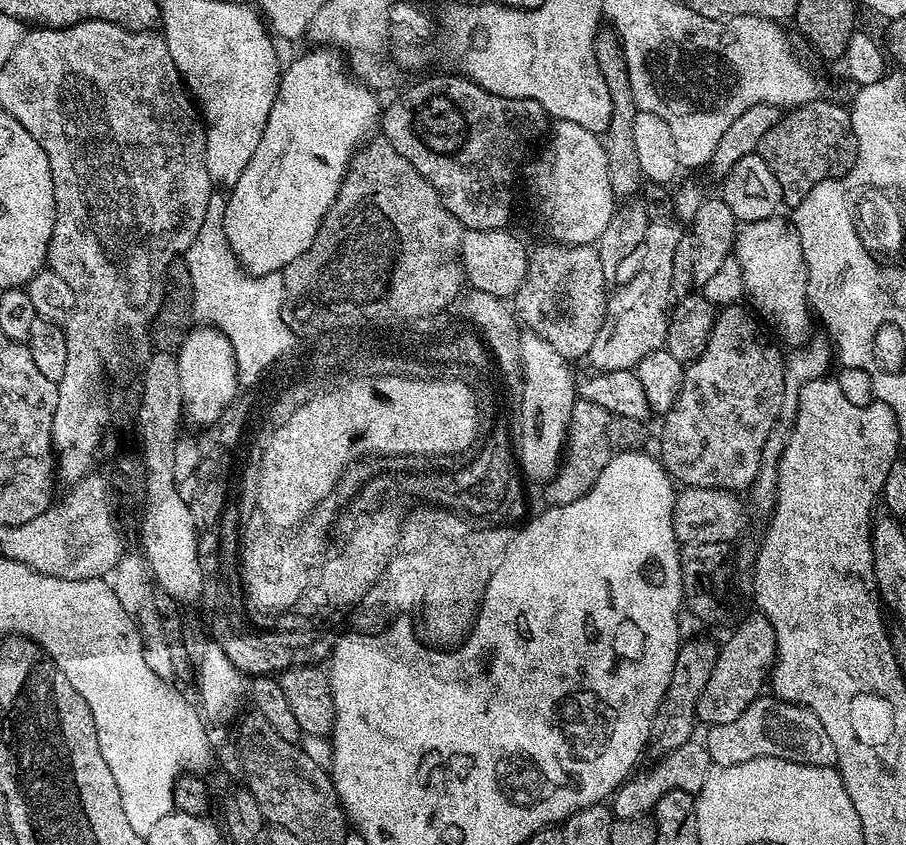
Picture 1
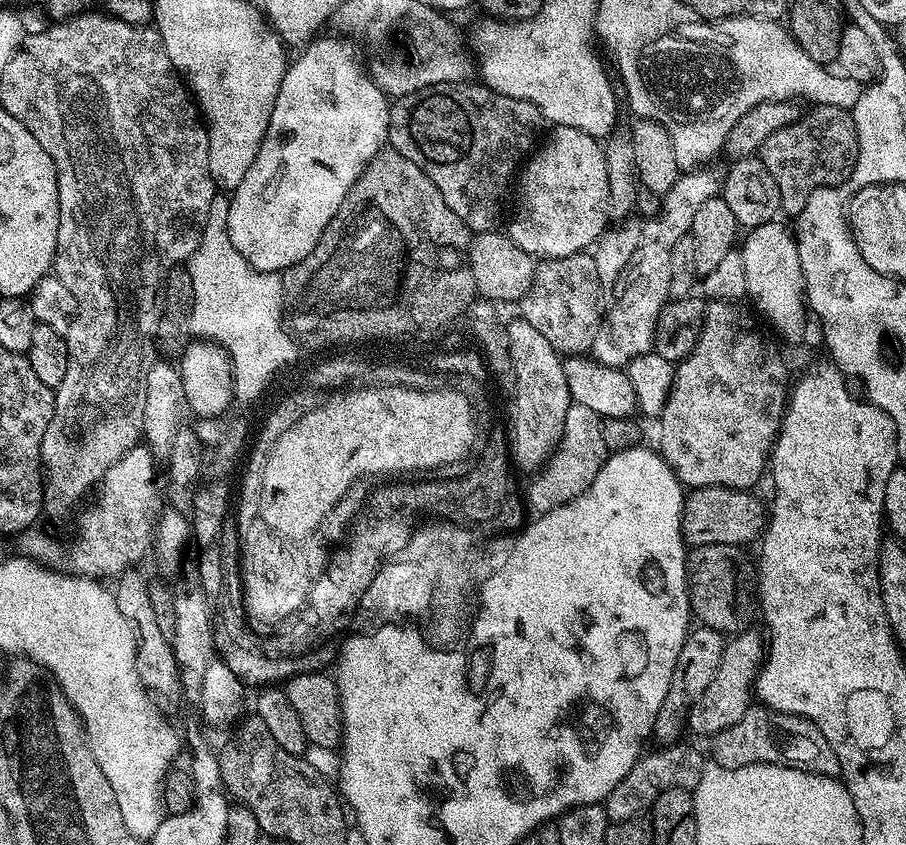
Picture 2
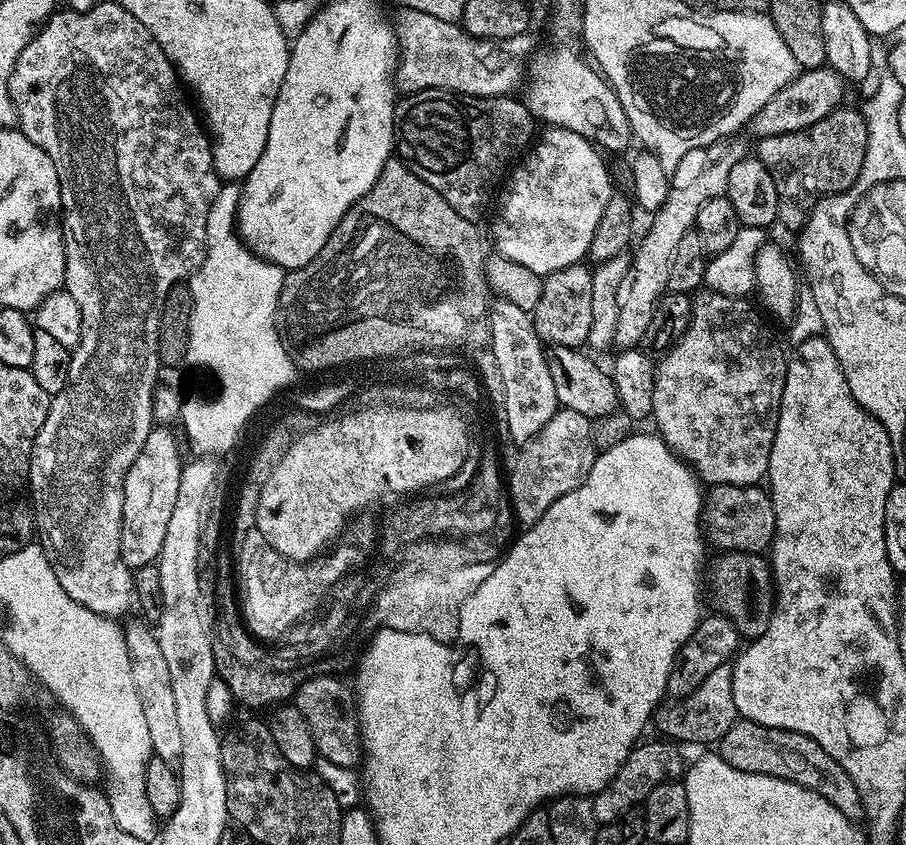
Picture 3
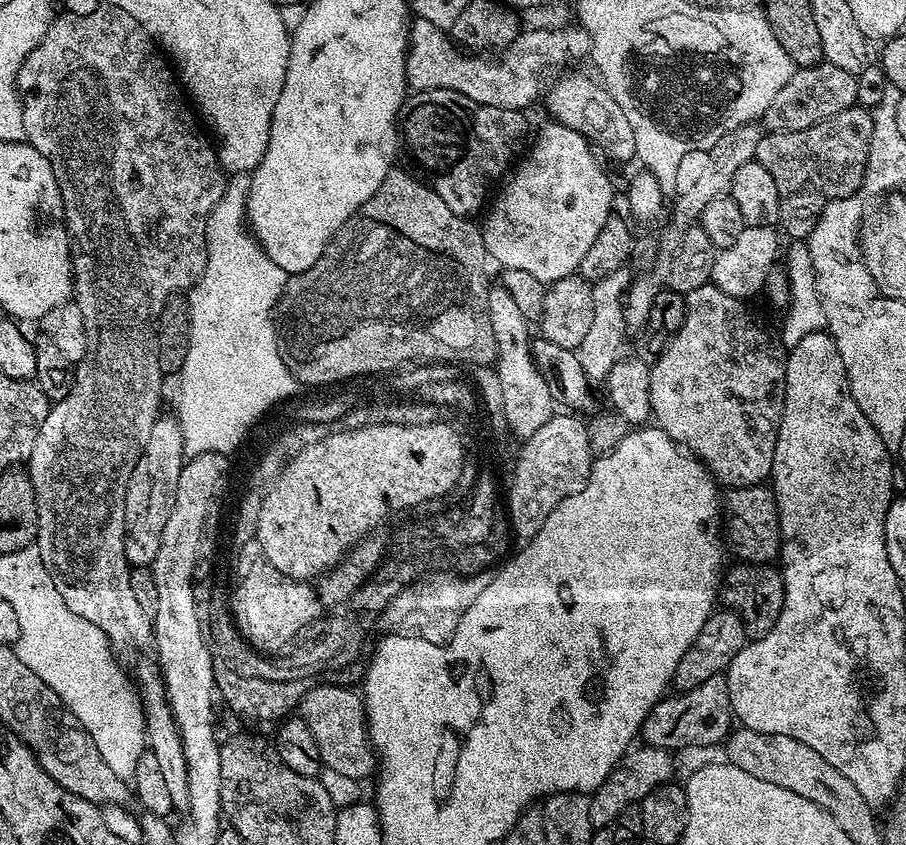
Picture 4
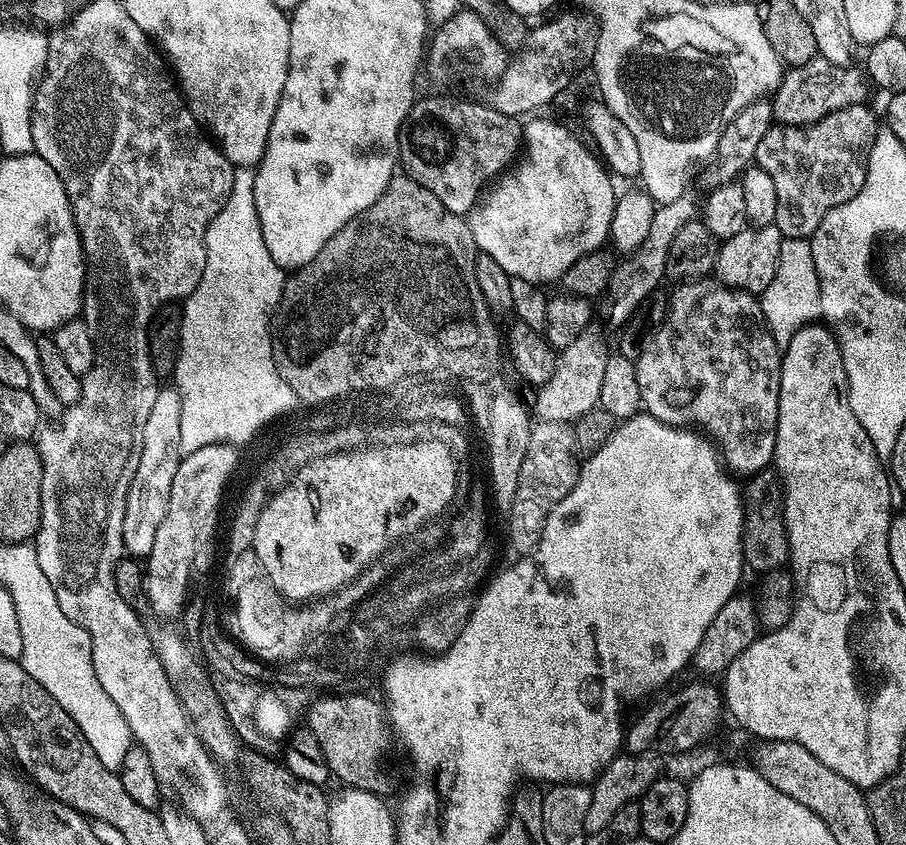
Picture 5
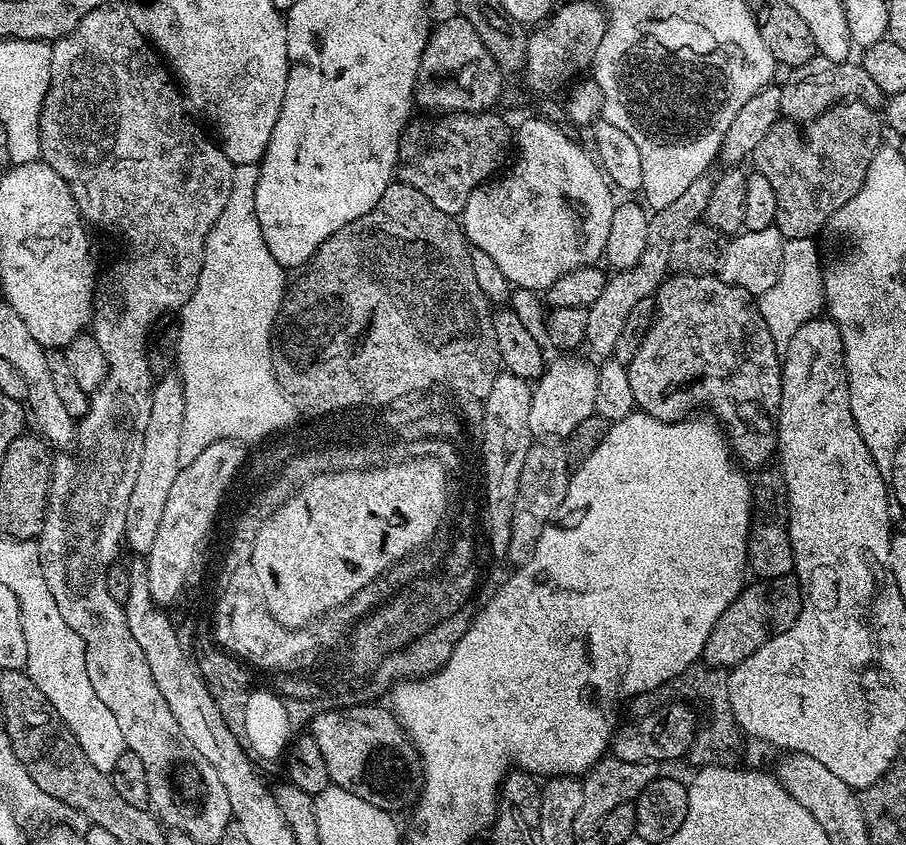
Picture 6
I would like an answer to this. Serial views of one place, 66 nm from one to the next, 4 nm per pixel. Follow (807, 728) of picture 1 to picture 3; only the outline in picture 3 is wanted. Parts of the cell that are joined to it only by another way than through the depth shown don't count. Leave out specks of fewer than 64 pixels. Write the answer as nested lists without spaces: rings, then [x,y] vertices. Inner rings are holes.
[[[737,719],[730,730],[726,730],[724,737],[718,741],[718,755],[727,764],[743,772],[766,774],[789,780],[798,786],[813,788],[850,817],[864,816],[864,806],[860,803],[860,795],[850,774],[846,774],[846,770],[842,770],[836,759],[826,754],[826,750],[822,750],[822,746],[818,746],[814,738],[802,734],[795,727],[775,728],[753,720]]]

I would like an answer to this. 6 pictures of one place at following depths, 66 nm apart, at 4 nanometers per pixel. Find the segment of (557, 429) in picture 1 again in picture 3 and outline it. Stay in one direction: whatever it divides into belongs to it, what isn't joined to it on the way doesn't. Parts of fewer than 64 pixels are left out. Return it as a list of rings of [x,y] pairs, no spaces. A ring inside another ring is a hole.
[[[501,299],[491,305],[490,312],[490,347],[506,390],[502,420],[508,423],[509,438],[516,446],[523,446],[531,443],[554,418],[561,402],[554,390],[554,378],[550,378],[546,345],[536,332],[530,313],[522,310],[522,306],[514,306],[514,302]]]

